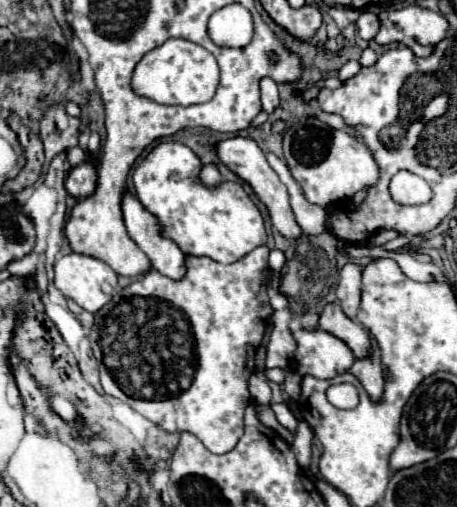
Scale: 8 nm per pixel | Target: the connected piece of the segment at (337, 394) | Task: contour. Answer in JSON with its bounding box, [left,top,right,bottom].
[326,383,358,409]

